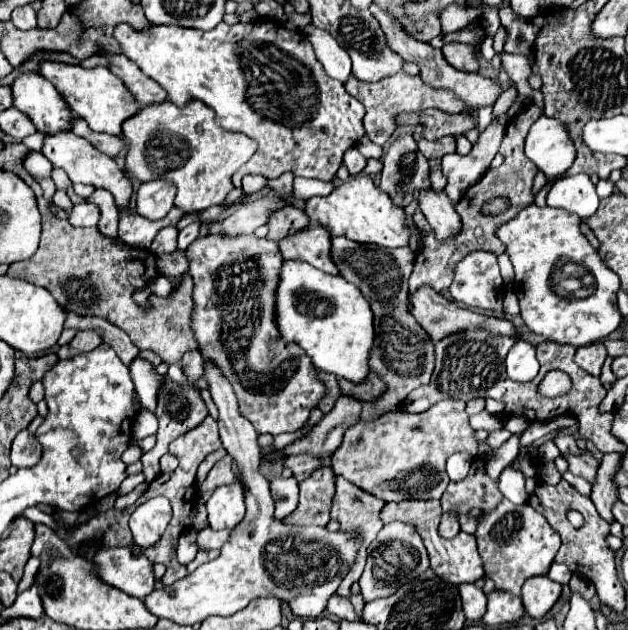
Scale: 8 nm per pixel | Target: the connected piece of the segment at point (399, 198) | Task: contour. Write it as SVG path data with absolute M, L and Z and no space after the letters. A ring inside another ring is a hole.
M405 134L397 138L385 156L379 190L385 192L395 206L407 208L413 202L413 192L419 188L427 190L429 186L429 164L417 150L413 136Z

